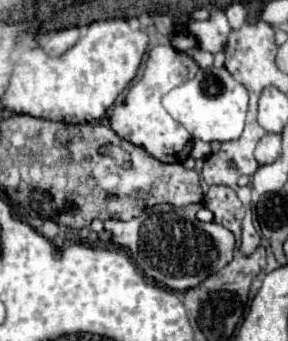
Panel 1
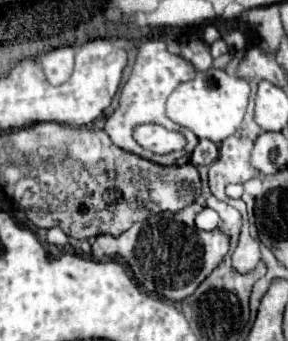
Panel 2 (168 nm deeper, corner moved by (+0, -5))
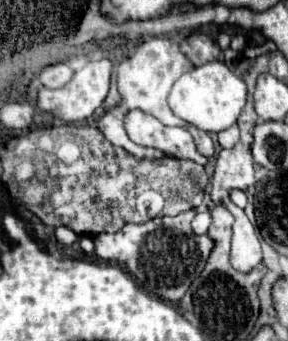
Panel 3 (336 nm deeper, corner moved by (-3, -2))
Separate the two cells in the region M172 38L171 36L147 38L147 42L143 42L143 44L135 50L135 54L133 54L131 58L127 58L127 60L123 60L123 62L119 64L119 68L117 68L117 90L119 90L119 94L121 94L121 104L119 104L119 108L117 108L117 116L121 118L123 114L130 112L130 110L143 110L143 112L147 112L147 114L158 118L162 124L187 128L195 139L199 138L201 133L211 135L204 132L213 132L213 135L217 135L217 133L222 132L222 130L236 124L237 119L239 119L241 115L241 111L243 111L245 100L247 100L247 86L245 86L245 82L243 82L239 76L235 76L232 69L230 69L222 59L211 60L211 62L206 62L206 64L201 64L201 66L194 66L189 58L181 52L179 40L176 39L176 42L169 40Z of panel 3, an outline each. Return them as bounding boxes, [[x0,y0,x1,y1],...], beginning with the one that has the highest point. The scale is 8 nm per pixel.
[[117,36,201,139],[168,59,247,135]]

